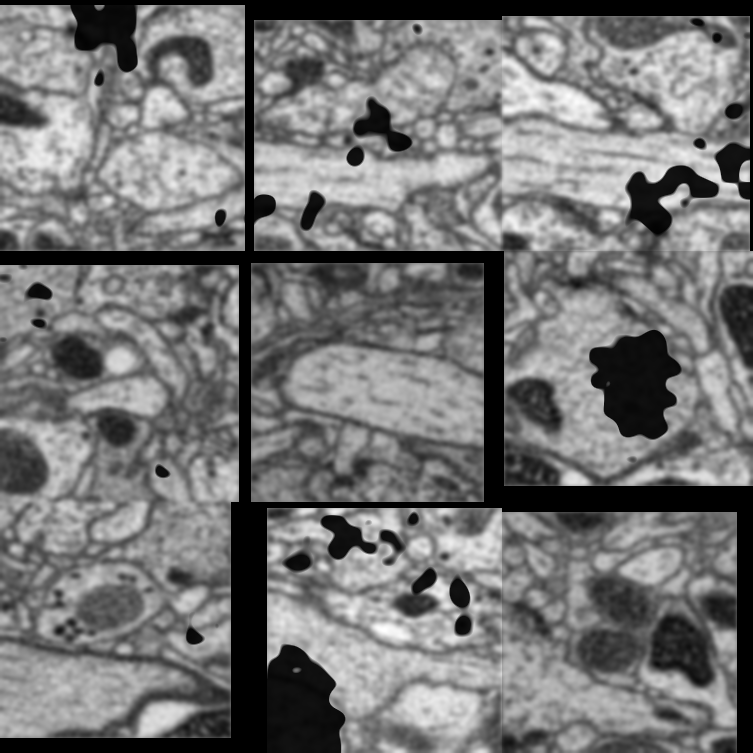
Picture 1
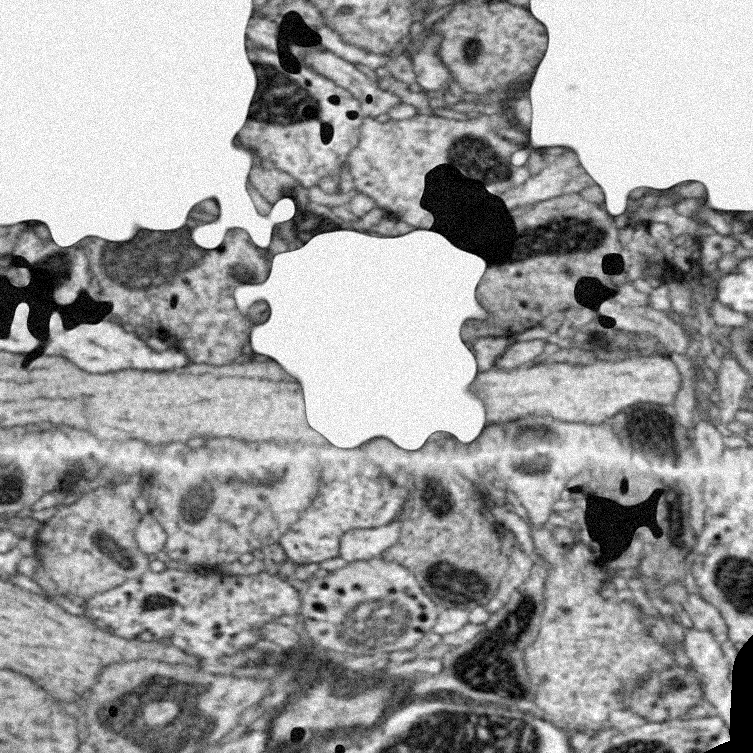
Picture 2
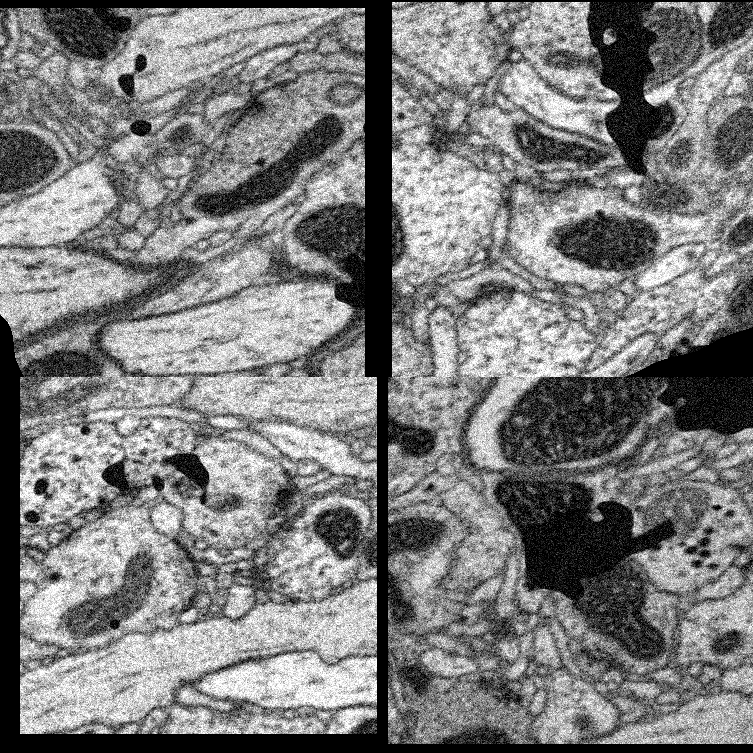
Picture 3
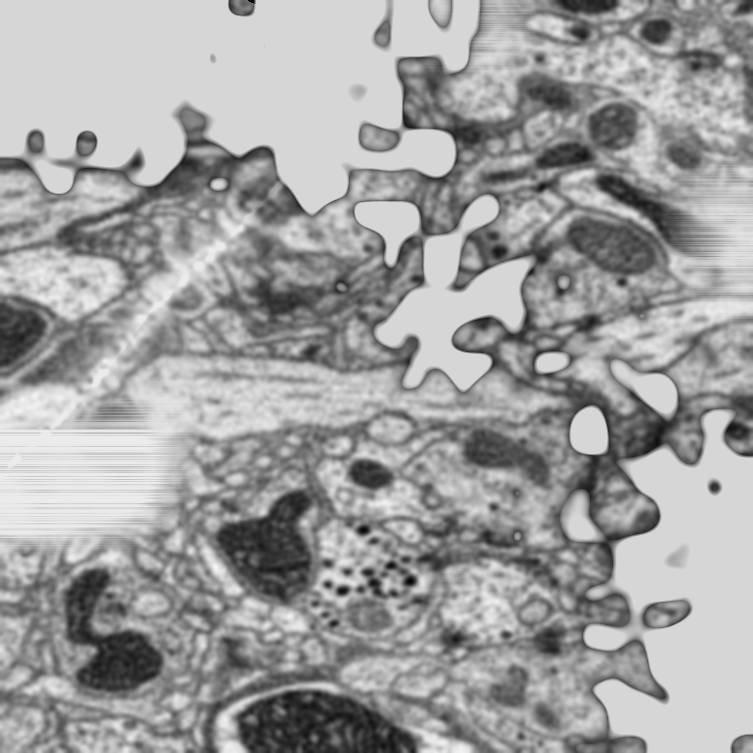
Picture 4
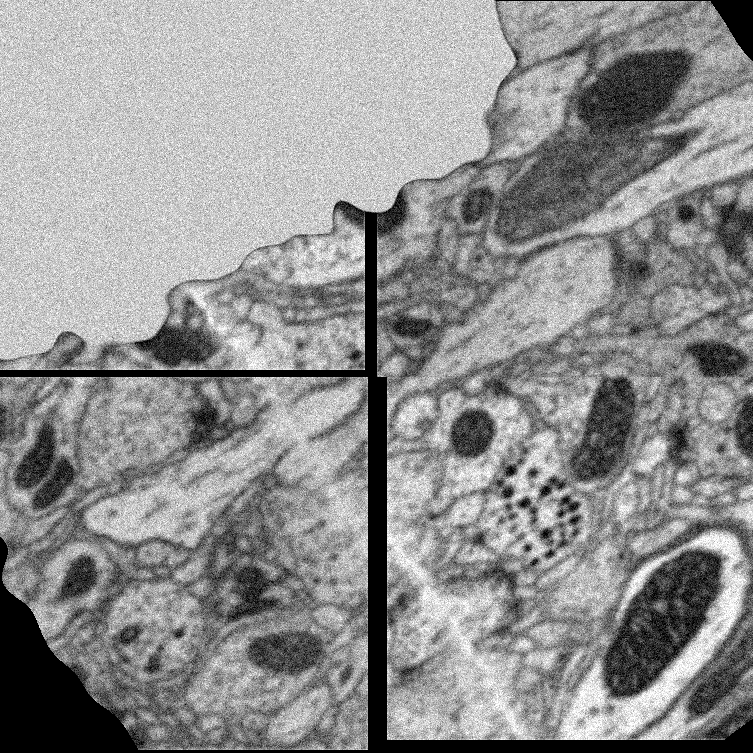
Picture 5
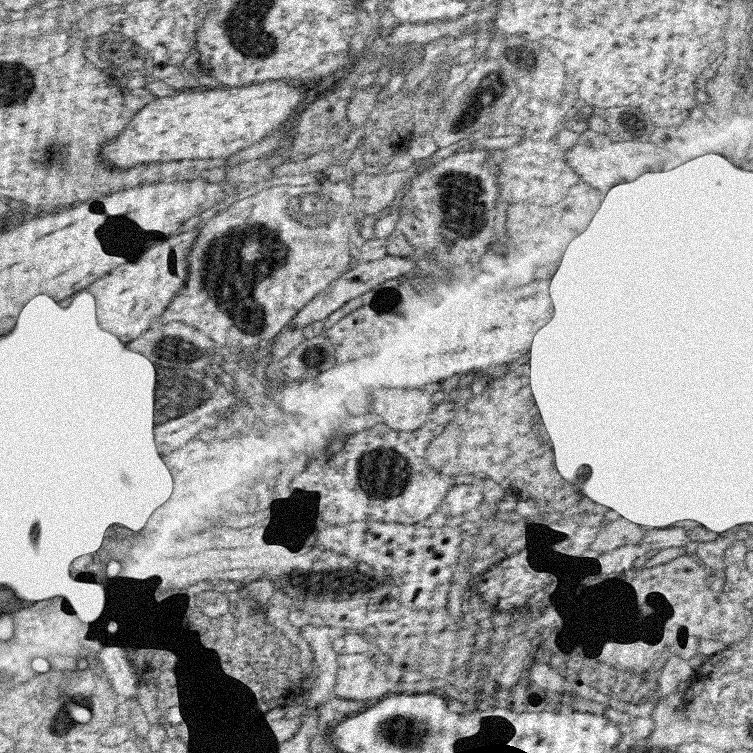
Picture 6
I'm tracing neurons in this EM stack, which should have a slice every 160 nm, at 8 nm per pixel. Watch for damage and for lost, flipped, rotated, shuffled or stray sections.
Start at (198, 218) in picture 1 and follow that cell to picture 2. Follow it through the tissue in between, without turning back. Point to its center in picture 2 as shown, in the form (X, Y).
(571, 174)

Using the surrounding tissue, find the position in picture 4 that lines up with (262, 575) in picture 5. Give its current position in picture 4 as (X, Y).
(594, 464)

